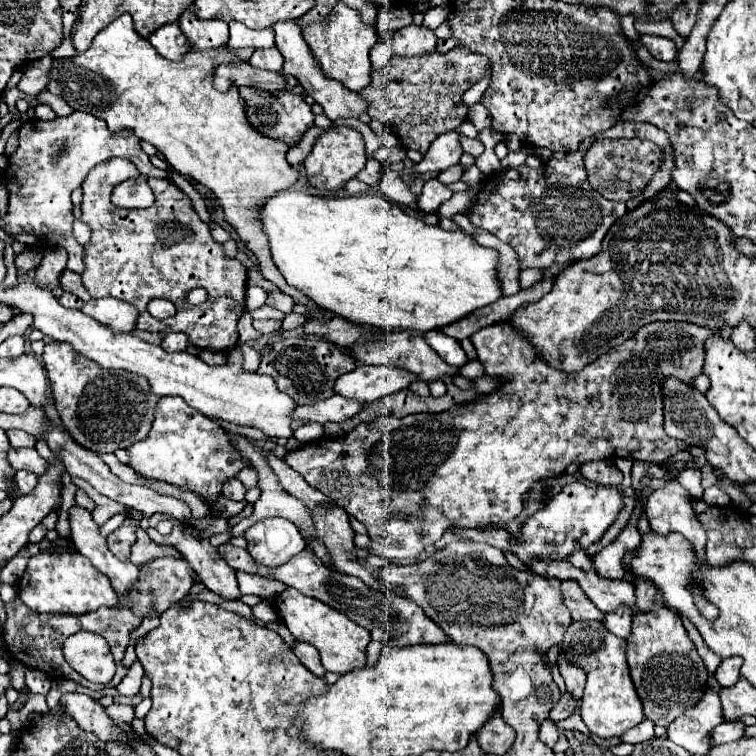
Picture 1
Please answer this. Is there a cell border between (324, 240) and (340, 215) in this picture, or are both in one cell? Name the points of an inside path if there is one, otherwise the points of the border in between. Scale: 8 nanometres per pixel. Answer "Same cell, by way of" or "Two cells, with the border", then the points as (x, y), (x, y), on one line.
Same cell, by way of (338, 230)

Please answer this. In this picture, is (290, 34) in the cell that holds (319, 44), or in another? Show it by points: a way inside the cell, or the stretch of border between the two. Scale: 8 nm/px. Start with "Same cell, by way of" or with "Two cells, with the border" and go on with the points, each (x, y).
Two cells, with the border (301, 24), (302, 35), (310, 48), (313, 60), (317, 63), (317, 68), (322, 70), (324, 77), (335, 79), (344, 85), (346, 89), (350, 90)

